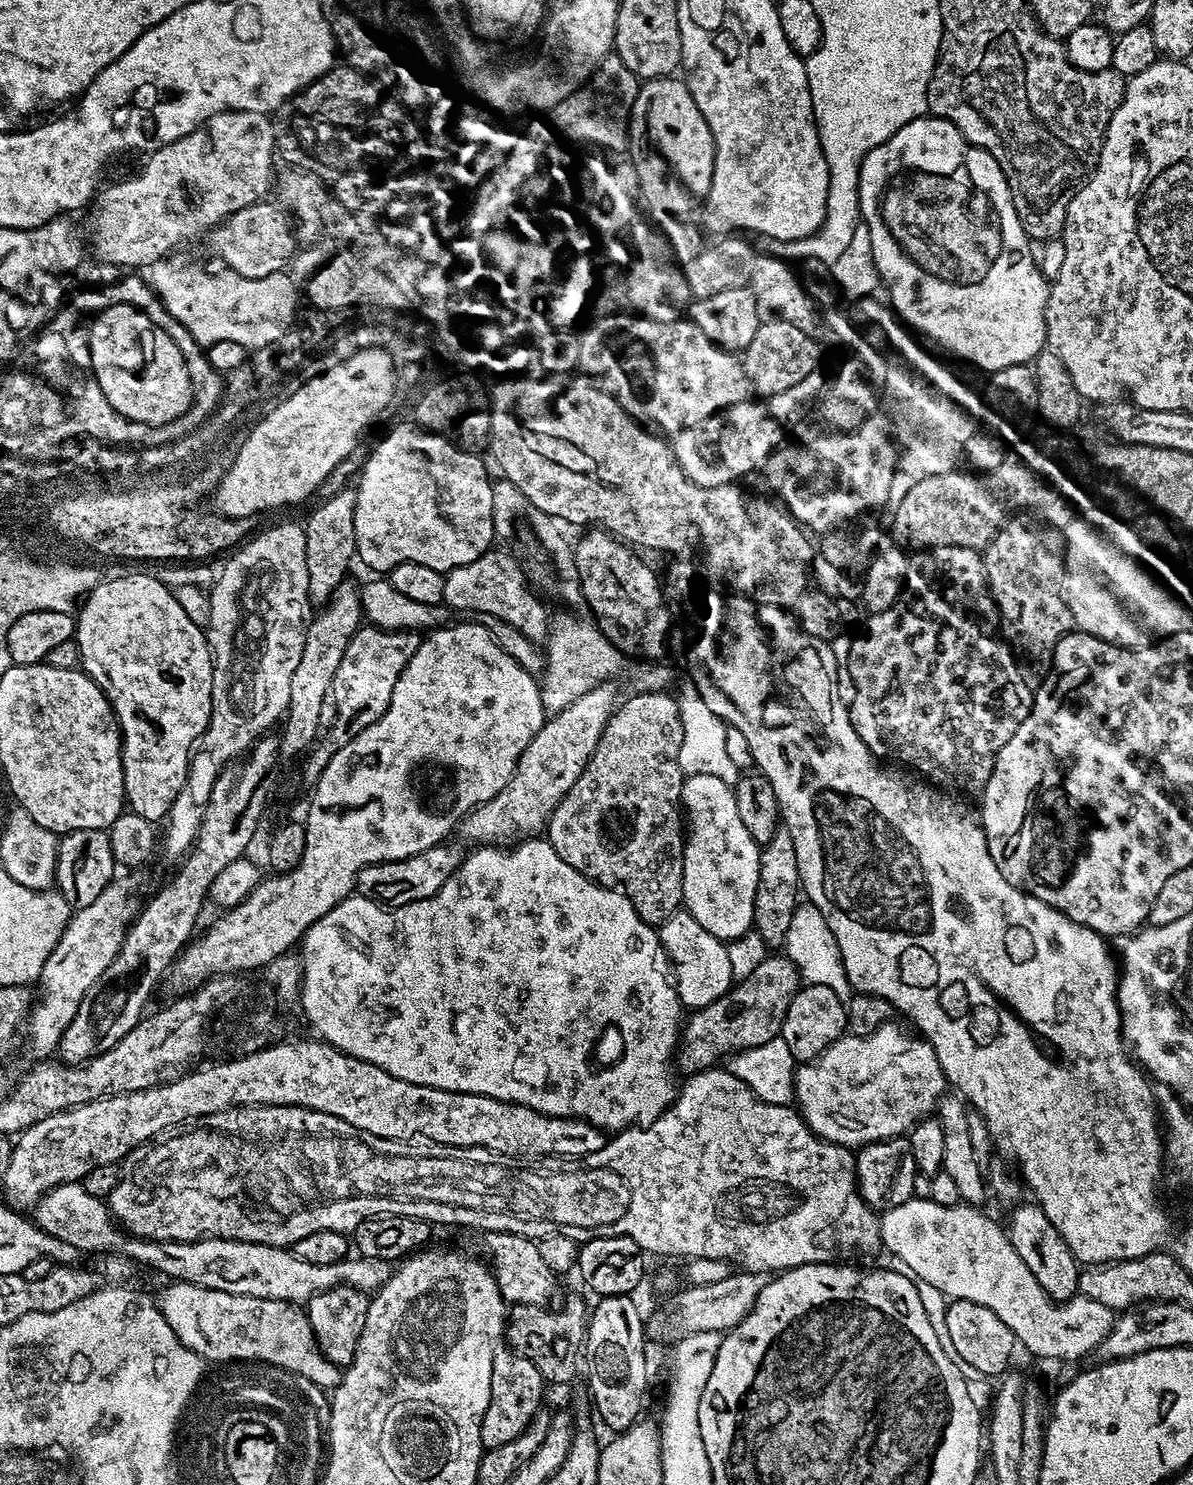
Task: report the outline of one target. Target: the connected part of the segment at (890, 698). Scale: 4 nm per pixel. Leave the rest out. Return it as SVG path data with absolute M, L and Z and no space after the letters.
M938 546L917 551L908 561L908 573L905 574L900 596L888 610L869 615L863 624L864 629L852 636L849 654L849 670L854 680L856 695L848 713L858 738L866 742L868 749L877 758L889 756L890 759L900 763L897 765L907 766L909 769L917 768L917 770L912 770L917 773L925 772L925 774L920 774L941 789L951 790L956 794L964 794L960 792L983 793L986 782L990 782L992 762L996 753L1002 750L1002 746L1006 746L1006 742L1010 742L1010 738L1014 738L1014 730L1018 730L1018 726L1026 722L1026 714L1030 714L1034 695L1033 689L1028 688L1026 682L1022 682L1022 674L1016 665L1016 657L1013 656L1008 641L1002 635L1000 613L996 610L996 600L992 597L992 591L988 589L988 579L984 576L983 555L977 549L966 546Z

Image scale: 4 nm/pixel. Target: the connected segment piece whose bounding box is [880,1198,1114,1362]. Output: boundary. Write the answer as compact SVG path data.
M915 1198L902 1202L902 1206L894 1206L887 1209L880 1216L880 1242L885 1249L898 1254L898 1258L909 1265L913 1271L914 1277L917 1281L925 1280L931 1286L937 1287L942 1292L944 1297L952 1300L965 1300L966 1302L978 1302L978 1306L986 1306L986 1310L994 1310L994 1314L998 1314L998 1318L1002 1318L1002 1322L1006 1322L1006 1326L1010 1326L1010 1330L1016 1335L1019 1347L1025 1348L1028 1352L1033 1352L1037 1358L1054 1358L1057 1362L1064 1362L1064 1360L1080 1360L1091 1357L1092 1351L1097 1348L1101 1342L1106 1338L1106 1334L1110 1334L1112 1329L1112 1321L1114 1313L1110 1306L1102 1306L1102 1302L1094 1302L1094 1298L1086 1298L1079 1294L1071 1296L1068 1300L1061 1300L1059 1302L1052 1300L1046 1294L1046 1290L1042 1290L1042 1286L1038 1286L1038 1278L1034 1278L1034 1274L1030 1274L1026 1262L1022 1262L1022 1258L1018 1258L1018 1254L1014 1250L1014 1246L1008 1240L1007 1231L996 1220L991 1220L986 1213L980 1212L979 1207L971 1204L959 1202L952 1206L942 1206L938 1202L931 1200L917 1200Z

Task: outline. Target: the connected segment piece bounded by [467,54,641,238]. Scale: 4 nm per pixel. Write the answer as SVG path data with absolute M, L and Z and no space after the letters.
M610 54L592 72L592 77L570 98L562 98L558 106L549 108L546 118L536 118L528 136L517 135L514 146L508 151L502 163L474 189L476 197L468 208L468 228L473 237L483 238L497 227L500 215L511 213L521 199L524 186L531 176L535 176L553 143L551 128L568 140L581 140L581 145L595 146L600 150L624 152L628 147L628 120L632 117L632 107L640 93L641 81L622 62L622 58Z

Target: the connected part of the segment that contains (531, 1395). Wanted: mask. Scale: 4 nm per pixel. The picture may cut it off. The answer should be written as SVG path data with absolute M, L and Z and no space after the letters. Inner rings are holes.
M501 1346L494 1354L494 1370L490 1378L490 1406L482 1418L482 1442L485 1449L503 1446L518 1438L535 1412L542 1408L540 1399L544 1396L546 1381L540 1371L522 1354L513 1352L508 1346Z

